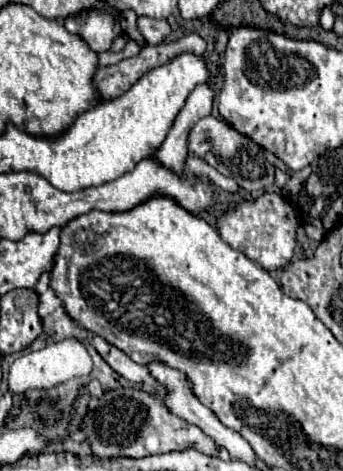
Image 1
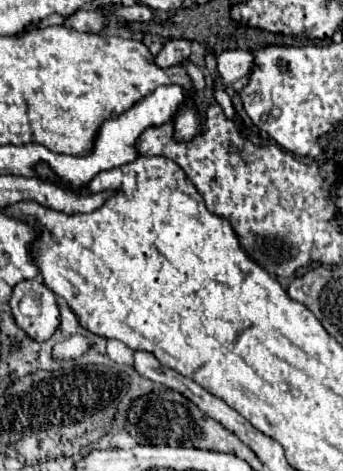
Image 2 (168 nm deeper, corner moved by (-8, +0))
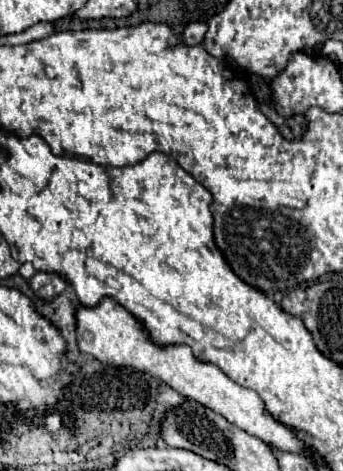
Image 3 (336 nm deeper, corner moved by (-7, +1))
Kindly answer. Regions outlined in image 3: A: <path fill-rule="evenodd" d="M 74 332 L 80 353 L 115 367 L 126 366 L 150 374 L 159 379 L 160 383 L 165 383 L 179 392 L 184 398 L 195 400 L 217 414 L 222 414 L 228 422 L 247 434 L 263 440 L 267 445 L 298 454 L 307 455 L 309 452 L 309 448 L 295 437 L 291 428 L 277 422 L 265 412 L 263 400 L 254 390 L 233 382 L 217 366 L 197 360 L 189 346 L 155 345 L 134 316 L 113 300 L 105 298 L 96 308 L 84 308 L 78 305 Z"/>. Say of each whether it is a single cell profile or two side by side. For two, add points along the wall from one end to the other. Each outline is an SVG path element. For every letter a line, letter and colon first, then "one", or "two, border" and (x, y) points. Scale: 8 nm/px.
A: one

